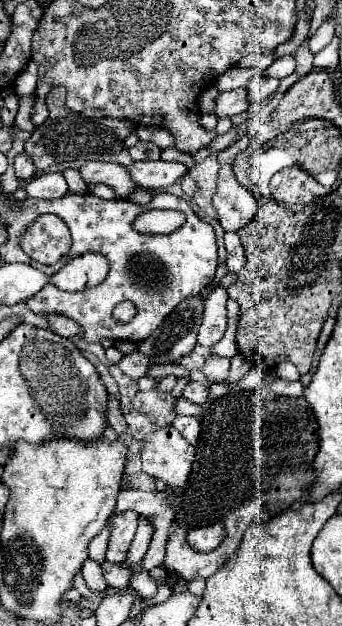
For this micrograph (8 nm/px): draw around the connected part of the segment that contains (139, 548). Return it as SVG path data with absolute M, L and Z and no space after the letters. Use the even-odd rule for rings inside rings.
M140 516L140 522L138 522L138 530L136 530L136 536L134 536L134 542L132 542L132 548L130 548L130 554L128 554L128 560L126 564L136 568L142 560L142 556L146 554L148 546L150 546L150 540L152 540L152 524L146 516Z

